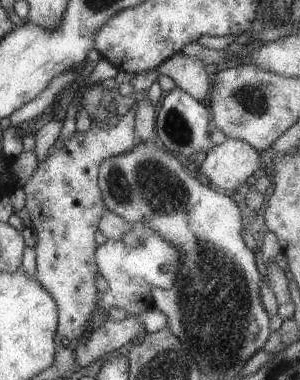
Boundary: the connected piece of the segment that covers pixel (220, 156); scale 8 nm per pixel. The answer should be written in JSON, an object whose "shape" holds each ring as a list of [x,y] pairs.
{"shape":[[[226,138],[206,153],[199,170],[207,178],[209,187],[235,191],[261,166],[260,153],[247,142]]]}

